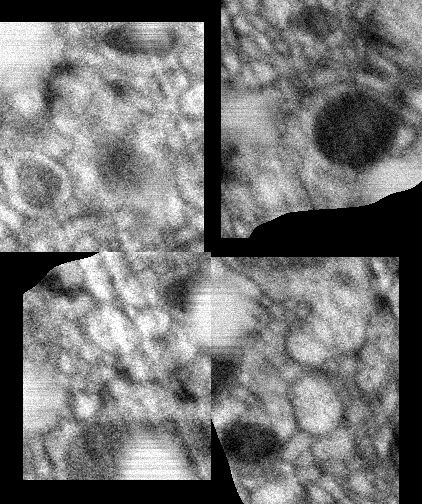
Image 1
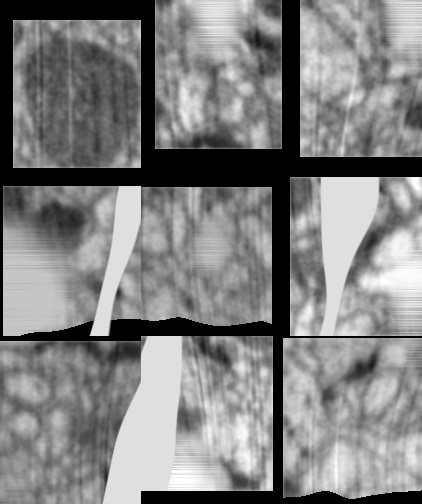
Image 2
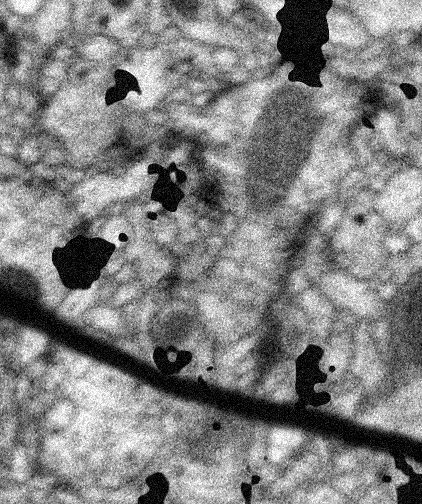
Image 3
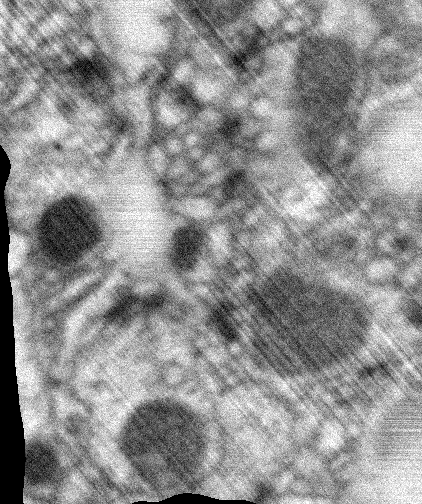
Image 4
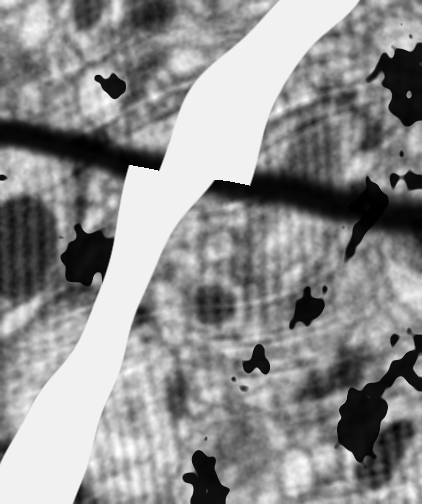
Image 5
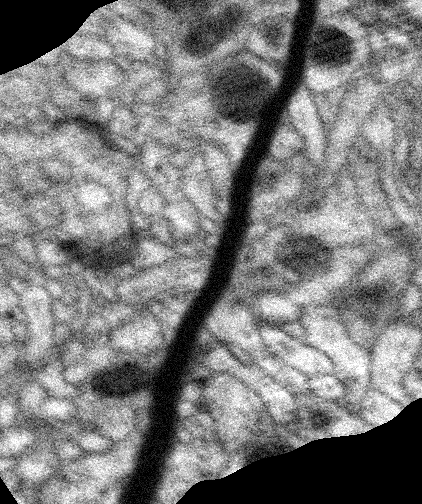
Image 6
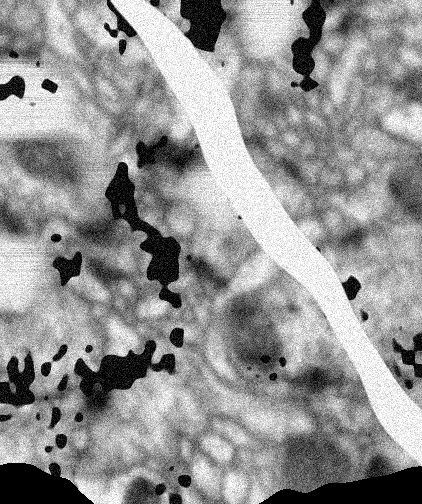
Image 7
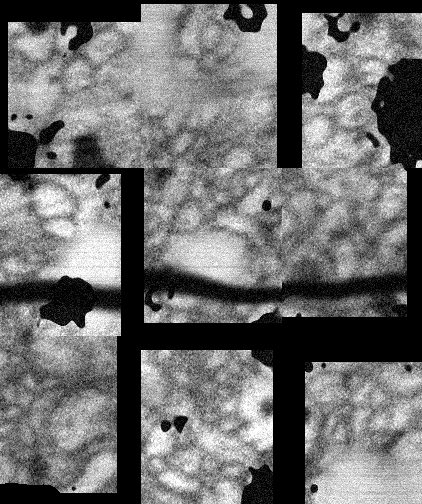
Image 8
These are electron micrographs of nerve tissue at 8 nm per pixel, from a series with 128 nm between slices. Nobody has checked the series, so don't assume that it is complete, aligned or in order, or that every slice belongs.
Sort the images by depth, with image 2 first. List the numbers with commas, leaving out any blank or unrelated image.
2, 4, 1, 5, 3, 7, 8, 6

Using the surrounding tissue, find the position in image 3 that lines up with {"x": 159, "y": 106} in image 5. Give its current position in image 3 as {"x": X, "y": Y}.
{"x": 198, "y": 97}

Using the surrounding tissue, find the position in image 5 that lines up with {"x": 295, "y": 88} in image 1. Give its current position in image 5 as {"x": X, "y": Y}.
{"x": 80, "y": 196}

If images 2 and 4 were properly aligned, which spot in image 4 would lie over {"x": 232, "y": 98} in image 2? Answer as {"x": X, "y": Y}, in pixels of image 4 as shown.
{"x": 175, "y": 163}

